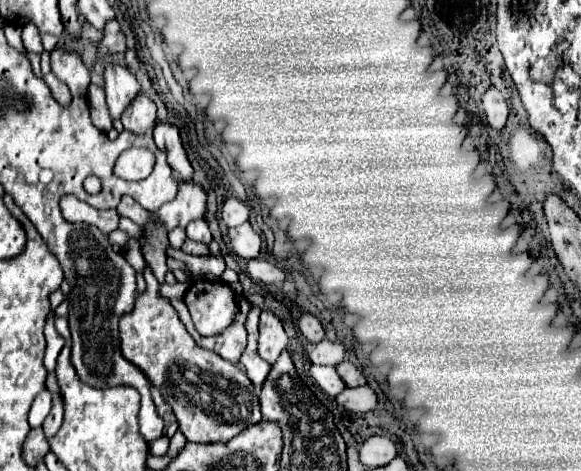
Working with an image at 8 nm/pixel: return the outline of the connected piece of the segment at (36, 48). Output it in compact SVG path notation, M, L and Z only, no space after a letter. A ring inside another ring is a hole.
M26 23L24 31L22 31L22 39L24 39L24 47L30 53L42 53L42 43L40 43L40 33L36 29L34 23Z

